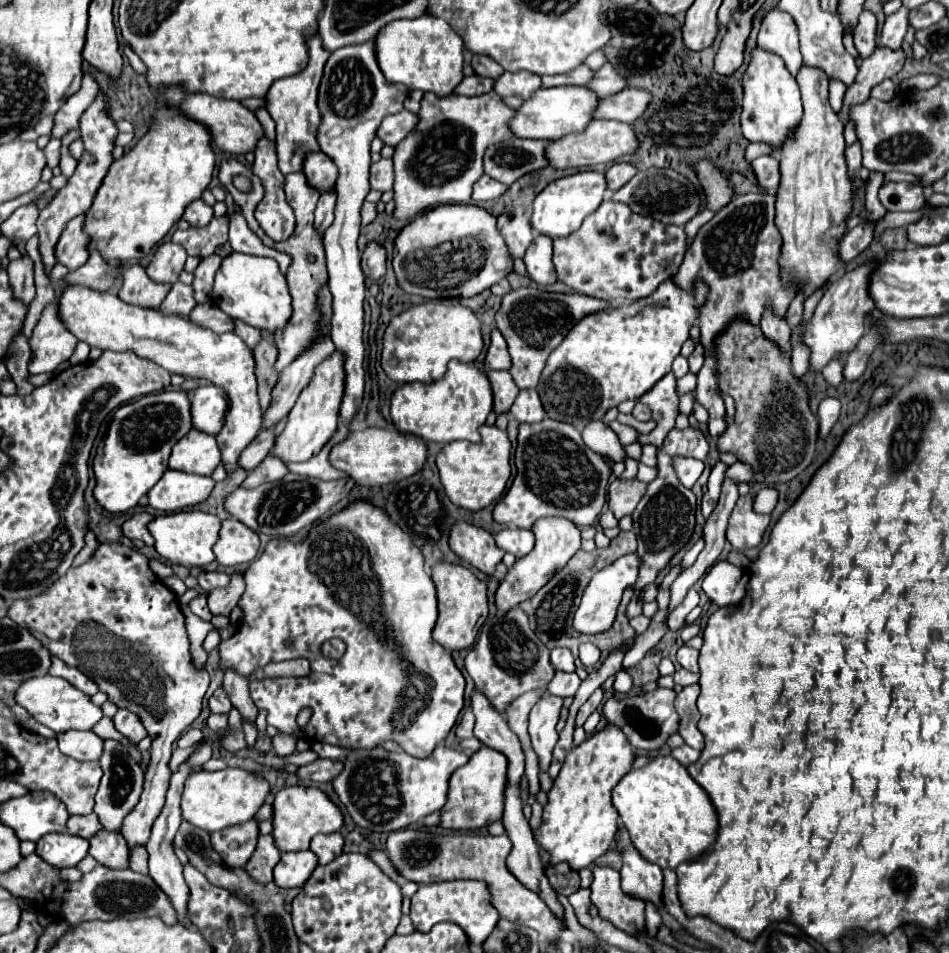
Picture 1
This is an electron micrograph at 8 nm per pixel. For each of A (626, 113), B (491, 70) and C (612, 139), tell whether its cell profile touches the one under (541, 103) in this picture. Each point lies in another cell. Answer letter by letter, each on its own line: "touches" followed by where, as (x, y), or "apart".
A: touches (595, 108)
B: apart
C: touches (574, 132)

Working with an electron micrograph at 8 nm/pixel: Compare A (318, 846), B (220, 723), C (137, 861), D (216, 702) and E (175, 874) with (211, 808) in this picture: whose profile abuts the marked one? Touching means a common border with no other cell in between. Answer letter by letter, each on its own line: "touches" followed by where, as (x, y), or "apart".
A: apart
B: apart
C: apart
D: apart
E: touches (181, 796)

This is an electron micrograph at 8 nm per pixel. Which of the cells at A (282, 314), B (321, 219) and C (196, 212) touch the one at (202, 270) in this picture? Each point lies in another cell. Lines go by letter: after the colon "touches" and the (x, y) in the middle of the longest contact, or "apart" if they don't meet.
A: touches (214, 279)
B: apart
C: apart

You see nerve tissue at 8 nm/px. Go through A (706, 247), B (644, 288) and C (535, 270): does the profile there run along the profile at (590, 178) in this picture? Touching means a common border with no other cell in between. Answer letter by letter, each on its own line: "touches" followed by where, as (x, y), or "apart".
A: apart
B: touches (582, 222)
C: touches (544, 235)

